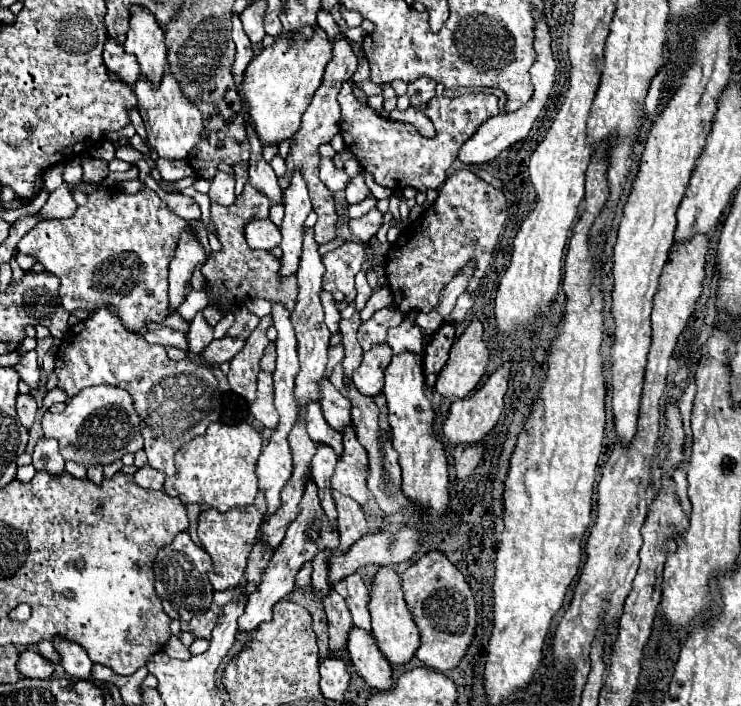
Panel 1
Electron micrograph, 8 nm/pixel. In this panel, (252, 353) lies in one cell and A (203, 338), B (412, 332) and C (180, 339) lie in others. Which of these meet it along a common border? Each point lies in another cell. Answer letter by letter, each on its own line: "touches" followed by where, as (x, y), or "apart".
A: apart
B: apart
C: apart

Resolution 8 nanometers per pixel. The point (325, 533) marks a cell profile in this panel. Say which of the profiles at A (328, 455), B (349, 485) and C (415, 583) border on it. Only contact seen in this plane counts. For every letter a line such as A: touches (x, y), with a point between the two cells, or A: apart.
A: touches (319, 499)
B: apart
C: apart

